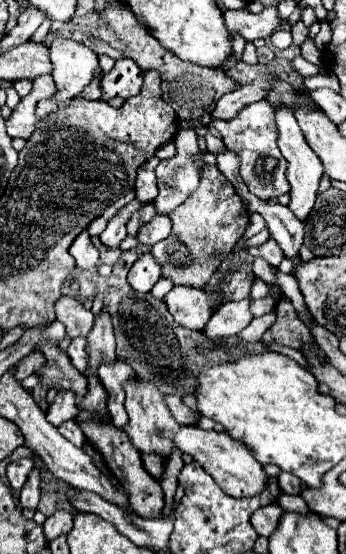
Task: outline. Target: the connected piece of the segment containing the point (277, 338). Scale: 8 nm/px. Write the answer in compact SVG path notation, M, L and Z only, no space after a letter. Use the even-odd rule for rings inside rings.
M281 296L275 312L277 312L277 322L265 332L265 336L263 336L265 342L277 342L277 344L291 346L291 348L299 348L305 342L315 344L313 336L309 336L309 330L299 320L299 316L287 296Z

